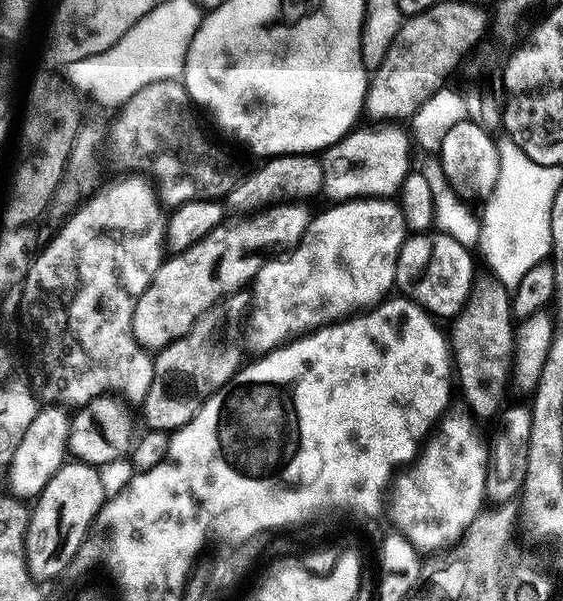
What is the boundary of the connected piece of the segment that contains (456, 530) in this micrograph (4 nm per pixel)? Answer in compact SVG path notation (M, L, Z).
M449 413L443 417L438 424L436 435L422 450L417 461L417 464L419 463L417 469L410 475L403 476L401 483L396 482L393 487L395 523L399 526L396 528L424 552L435 551L438 547L450 548L459 540L459 536L467 532L467 526L479 516L480 511L485 507L489 451L485 443L483 447L481 439L475 431L477 425L472 416L467 413L462 414Z

